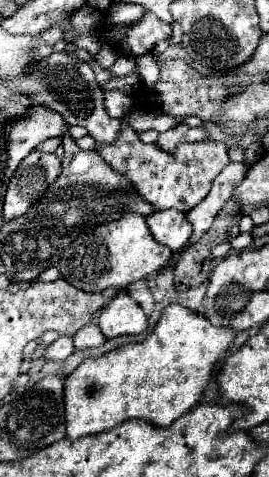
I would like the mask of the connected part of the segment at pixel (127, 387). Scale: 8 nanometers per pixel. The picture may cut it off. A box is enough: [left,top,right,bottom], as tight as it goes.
[66,304,236,440]

